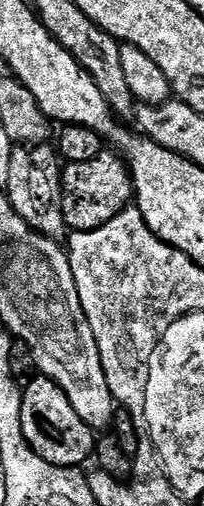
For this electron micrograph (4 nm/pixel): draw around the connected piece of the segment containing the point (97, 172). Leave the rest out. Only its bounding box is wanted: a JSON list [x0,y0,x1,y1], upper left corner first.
[59,151,133,233]

